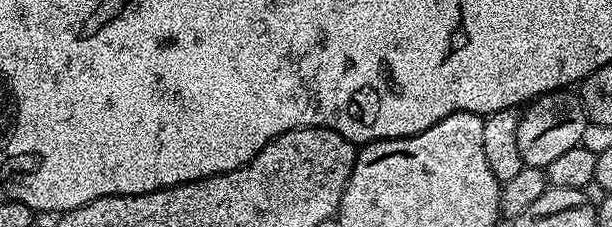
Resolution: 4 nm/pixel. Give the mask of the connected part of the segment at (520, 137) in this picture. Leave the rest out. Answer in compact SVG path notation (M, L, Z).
M570 90L550 91L532 99L522 108L517 125L517 153L521 153L521 161L525 167L546 168L557 157L569 153L569 149L580 146L583 134L589 122L583 100L578 94L570 95Z

